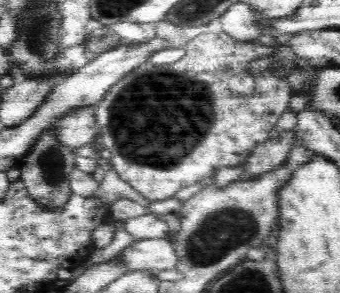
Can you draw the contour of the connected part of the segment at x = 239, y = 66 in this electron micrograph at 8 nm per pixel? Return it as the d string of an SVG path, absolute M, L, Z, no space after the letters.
M220 32L216 33L201 33L188 41L184 45L185 54L182 59L174 63L166 65L152 65L145 62L139 65L130 75L126 75L124 79L120 79L118 83L112 85L110 89L97 101L95 106L96 122L98 122L99 133L102 136L102 145L104 154L113 165L113 170L124 180L127 181L140 192L144 198L154 201L162 201L173 197L173 195L194 184L200 182L204 177L215 176L218 171L226 167L236 167L243 165L245 159L250 155L250 152L264 141L268 141L272 137L272 129L276 128L276 123L284 111L288 107L290 97L295 93L286 78L278 78L275 73L264 73L264 75L249 75L247 65L257 57L269 56L275 54L276 46L270 47L264 44L258 44L255 41L241 42L234 39L230 34Z

